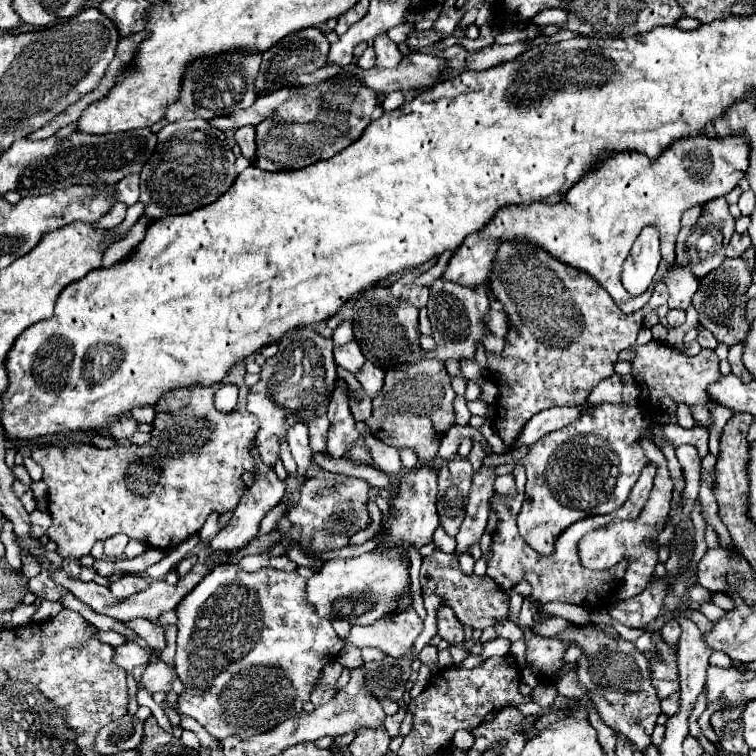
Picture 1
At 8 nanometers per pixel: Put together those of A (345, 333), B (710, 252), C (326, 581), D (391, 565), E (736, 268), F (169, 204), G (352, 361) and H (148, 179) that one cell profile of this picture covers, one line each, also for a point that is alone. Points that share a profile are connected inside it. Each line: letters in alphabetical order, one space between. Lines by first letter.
A
B
C D
E
F H
G

